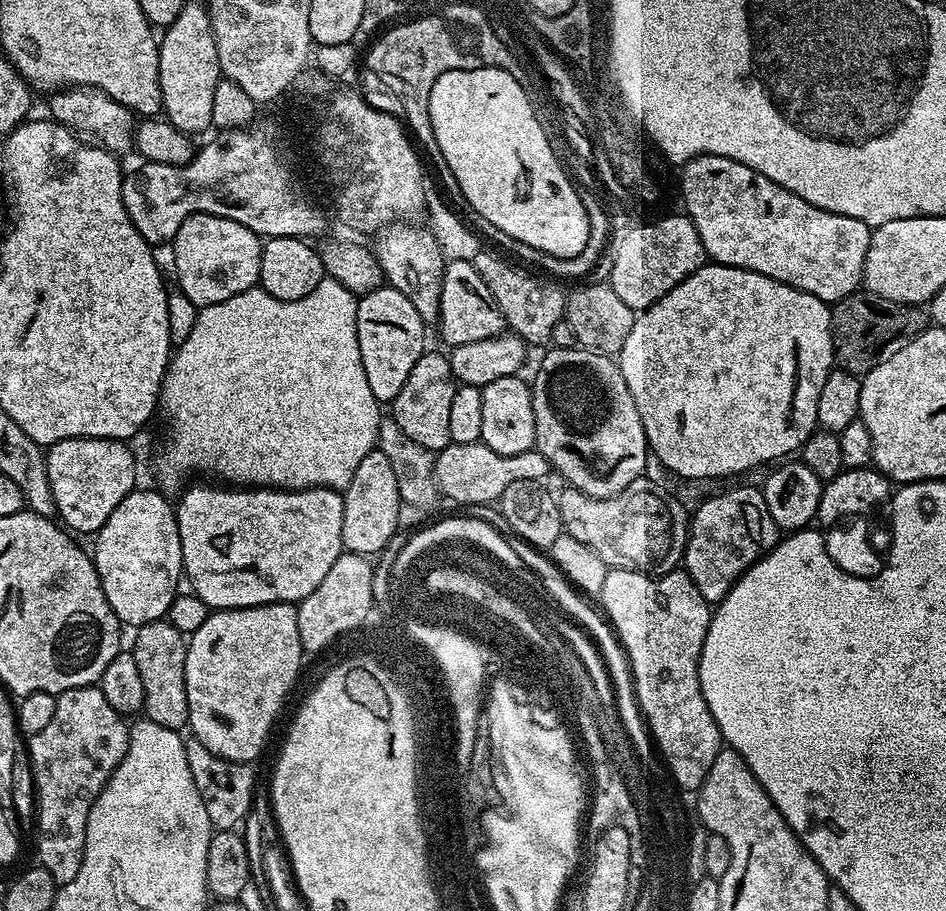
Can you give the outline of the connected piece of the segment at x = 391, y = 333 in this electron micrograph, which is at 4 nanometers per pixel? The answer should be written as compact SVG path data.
M391 286L363 293L356 302L356 329L362 370L366 370L366 382L370 382L374 398L381 402L396 400L398 390L402 390L406 378L410 378L410 370L414 370L414 362L426 351L426 326L418 310L414 310L414 302Z

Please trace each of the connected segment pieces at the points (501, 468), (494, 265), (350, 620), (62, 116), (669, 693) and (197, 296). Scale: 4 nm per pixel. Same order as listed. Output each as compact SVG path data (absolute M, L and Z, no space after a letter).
M483 442L478 444L449 444L435 457L436 487L456 504L488 504L499 501L503 491L516 479L547 481L550 465L542 453L535 450L503 456L494 454Z
M491 250L483 251L477 256L473 255L471 262L474 270L478 270L478 278L486 282L486 290L494 294L494 302L498 302L498 310L504 316L505 325L519 336L525 345L547 345L551 341L554 326L564 319L565 289L560 289L559 283Z
M341 552L339 558L330 566L326 578L318 582L313 592L302 601L299 601L296 613L300 624L300 632L304 632L304 643L307 648L320 648L324 640L332 640L336 632L344 628L352 628L364 612L368 612L368 603L372 598L372 570L374 564L369 557L359 556L353 552Z
M68 86L63 90L53 91L51 96L52 101L49 102L48 108L52 112L49 113L57 124L71 128L85 141L105 148L107 152L121 154L120 152L133 151L137 121L131 108L122 106L113 96L107 96L101 88Z
M609 568L598 600L599 603L604 603L603 611L631 664L639 712L666 765L668 775L677 789L685 788L689 794L695 793L702 786L710 766L714 766L722 747L720 728L716 725L714 714L710 714L710 706L700 685L700 655L712 621L713 609L706 598L698 594L698 586L694 586L694 582L683 570L654 577L647 576L645 572Z
M193 212L185 218L182 226L178 226L175 238L170 241L176 284L186 298L197 306L234 298L234 294L257 287L262 262L261 247L261 237L242 226L242 222L205 212Z

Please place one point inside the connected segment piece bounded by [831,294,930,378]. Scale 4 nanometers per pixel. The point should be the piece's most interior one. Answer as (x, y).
(860, 331)

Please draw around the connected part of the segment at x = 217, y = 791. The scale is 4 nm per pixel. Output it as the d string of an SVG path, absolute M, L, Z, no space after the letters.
M194 738L185 741L185 748L191 777L194 778L199 797L202 798L202 804L213 827L217 831L231 831L241 825L249 817L254 806L256 794L254 794L254 772L251 769L253 767L249 763L236 763L218 758Z

